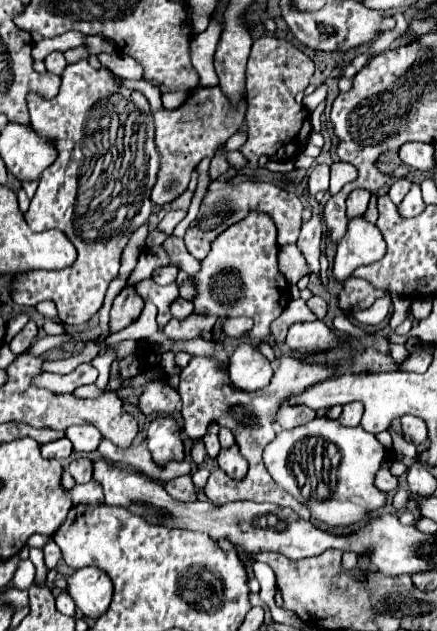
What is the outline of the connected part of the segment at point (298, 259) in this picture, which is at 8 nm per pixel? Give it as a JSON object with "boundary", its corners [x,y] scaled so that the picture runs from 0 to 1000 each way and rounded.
{"boundary":[[[673,387],[641,393],[641,399],[636,399],[636,425],[645,428],[645,437],[654,441],[659,450],[682,450],[682,444],[691,437],[709,434],[709,425],[705,425],[705,415],[700,415],[696,403]]]}

